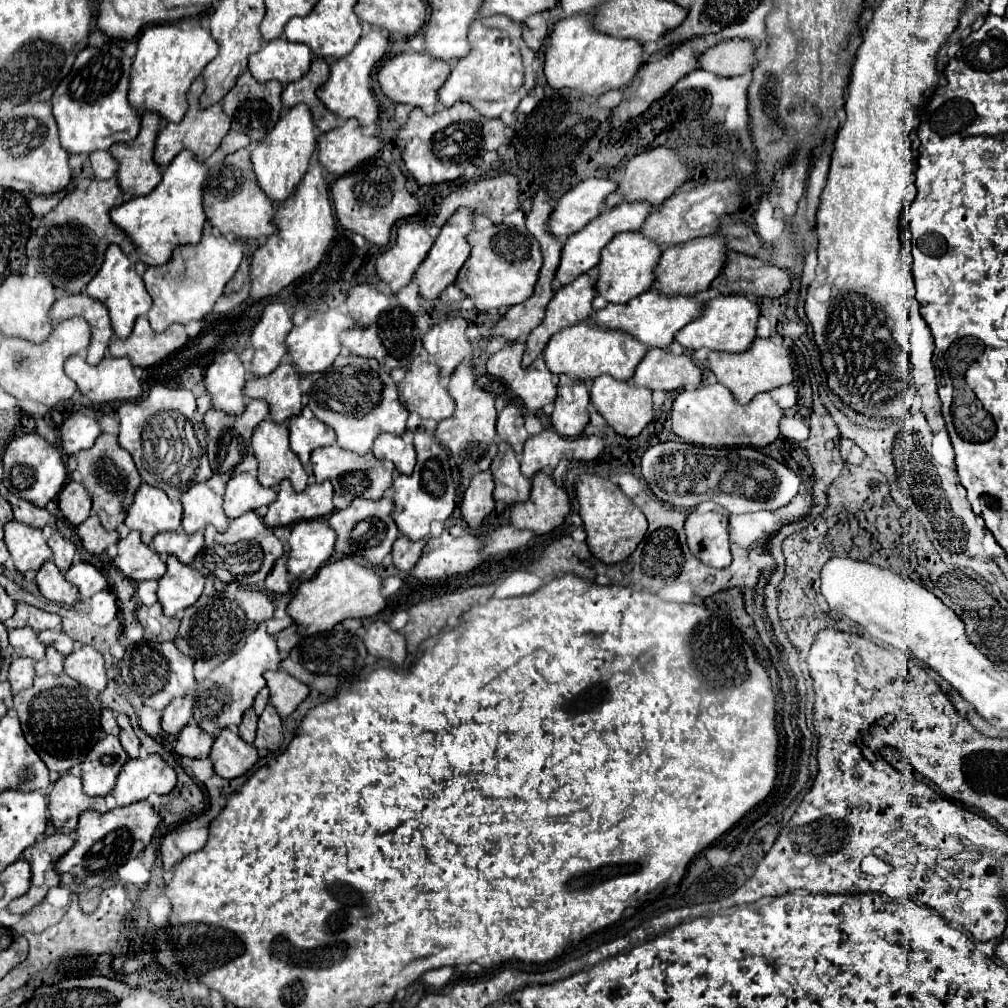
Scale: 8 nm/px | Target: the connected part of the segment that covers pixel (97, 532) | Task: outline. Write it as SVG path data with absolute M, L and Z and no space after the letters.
M91 514L83 524L77 526L77 536L79 536L83 548L89 554L101 554L109 546L117 544L117 540L119 540L119 534L117 532L107 532L99 524L99 518L95 514Z

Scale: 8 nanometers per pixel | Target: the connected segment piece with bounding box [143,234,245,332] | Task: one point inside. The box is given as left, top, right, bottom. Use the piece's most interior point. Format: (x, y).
(185, 289)

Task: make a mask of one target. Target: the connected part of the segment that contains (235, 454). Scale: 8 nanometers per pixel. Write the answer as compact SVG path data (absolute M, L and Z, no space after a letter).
M251 400L245 408L245 412L241 416L227 416L219 410L209 410L205 414L205 428L209 434L207 440L207 456L209 456L209 464L211 470L215 474L239 474L239 472L255 472L257 470L257 462L251 450L251 436L255 426L265 420L269 414L269 406L263 400Z

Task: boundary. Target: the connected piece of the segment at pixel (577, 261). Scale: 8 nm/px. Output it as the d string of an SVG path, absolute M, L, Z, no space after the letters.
M621 202L615 208L607 208L603 210L603 214L599 218L595 218L595 222L589 222L583 230L579 230L577 234L569 236L563 250L561 250L561 262L559 268L555 272L555 280L559 286L565 286L567 282L573 282L573 278L577 278L579 274L589 272L591 268L597 266L599 262L599 254L605 248L607 242L611 242L613 236L617 236L619 232L635 232L643 226L643 222L647 220L649 214L649 206L645 202Z

